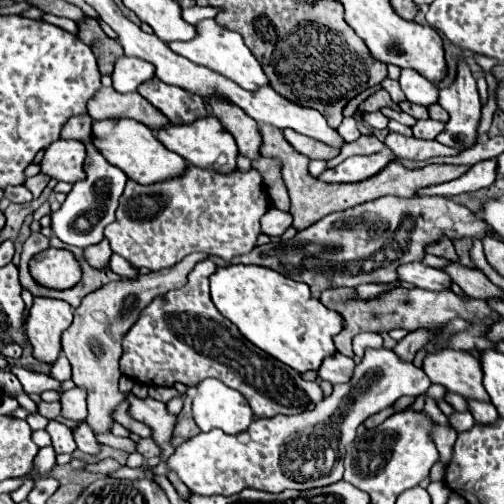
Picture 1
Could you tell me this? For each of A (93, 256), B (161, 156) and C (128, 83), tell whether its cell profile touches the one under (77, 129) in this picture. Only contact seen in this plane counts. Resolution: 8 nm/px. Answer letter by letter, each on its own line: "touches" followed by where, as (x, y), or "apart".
A: apart
B: touches (91, 131)
C: apart

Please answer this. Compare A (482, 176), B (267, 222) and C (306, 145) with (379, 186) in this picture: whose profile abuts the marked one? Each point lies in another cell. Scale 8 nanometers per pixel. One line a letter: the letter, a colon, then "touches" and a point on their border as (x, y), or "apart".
A: touches (443, 182)
B: touches (292, 217)
C: touches (293, 146)

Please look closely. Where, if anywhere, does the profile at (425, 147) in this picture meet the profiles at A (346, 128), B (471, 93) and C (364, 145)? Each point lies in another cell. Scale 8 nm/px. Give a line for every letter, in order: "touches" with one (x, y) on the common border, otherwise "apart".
A: apart
B: touches (446, 145)
C: touches (388, 147)

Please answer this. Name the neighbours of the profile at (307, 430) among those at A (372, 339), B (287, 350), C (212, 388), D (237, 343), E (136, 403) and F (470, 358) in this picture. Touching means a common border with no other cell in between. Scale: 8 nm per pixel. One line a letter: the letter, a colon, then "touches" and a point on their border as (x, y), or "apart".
A: touches (370, 347)
B: apart
C: touches (226, 432)
D: touches (289, 414)
E: touches (169, 455)
F: touches (427, 374)

